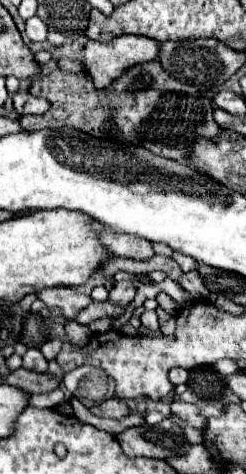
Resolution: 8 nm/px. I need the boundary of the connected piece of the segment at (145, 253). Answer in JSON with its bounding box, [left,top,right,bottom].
[98,230,154,260]

